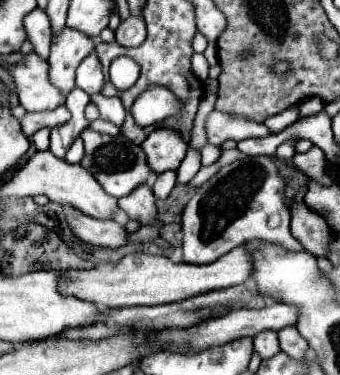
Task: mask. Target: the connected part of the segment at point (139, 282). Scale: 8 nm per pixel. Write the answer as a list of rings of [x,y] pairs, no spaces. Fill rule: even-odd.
[[[239,247],[231,253],[225,253],[213,263],[207,265],[187,265],[173,263],[163,255],[145,255],[145,253],[129,253],[121,261],[117,261],[111,269],[95,267],[95,269],[67,269],[59,271],[59,293],[67,297],[79,297],[83,301],[107,307],[135,307],[135,305],[163,305],[175,303],[199,293],[207,293],[213,289],[233,287],[245,283],[251,275],[251,261],[247,261],[247,249]]]

